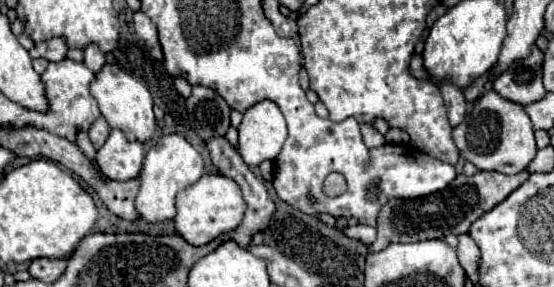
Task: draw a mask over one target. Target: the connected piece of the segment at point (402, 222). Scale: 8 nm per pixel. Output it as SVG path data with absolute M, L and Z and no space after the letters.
M477 171L473 177L457 175L451 185L443 191L437 191L429 197L421 199L391 199L379 213L377 225L377 241L369 245L369 251L381 251L389 243L415 243L425 239L443 239L445 235L453 233L467 233L469 225L485 211L493 209L501 203L509 193L513 193L519 185L529 179L529 171L521 171L515 175L503 175L497 171Z

